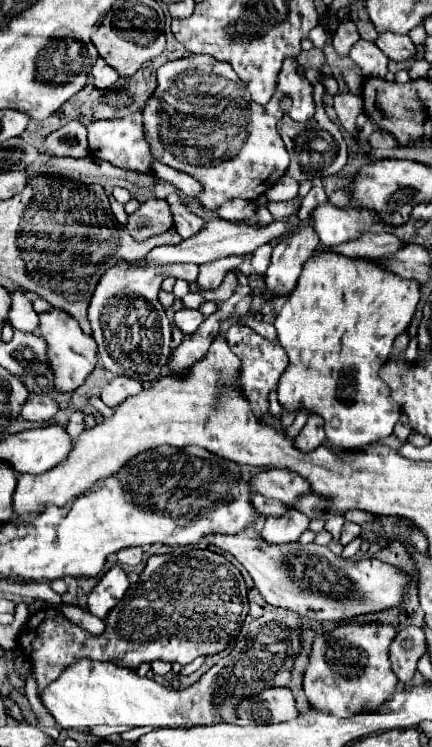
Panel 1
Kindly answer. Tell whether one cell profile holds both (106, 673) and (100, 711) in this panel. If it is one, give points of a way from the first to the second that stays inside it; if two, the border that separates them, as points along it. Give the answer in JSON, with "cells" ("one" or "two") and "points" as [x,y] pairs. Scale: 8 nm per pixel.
{"cells":"one","points":[[110,692]]}

